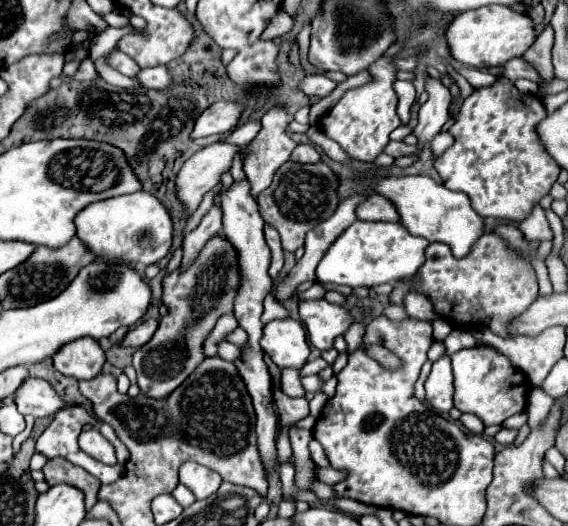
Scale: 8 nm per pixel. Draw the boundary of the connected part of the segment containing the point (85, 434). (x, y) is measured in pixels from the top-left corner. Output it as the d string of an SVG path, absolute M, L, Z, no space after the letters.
M92 427L88 431L82 431L80 437L78 437L78 445L92 459L96 459L96 461L100 461L104 465L116 465L114 447L106 437L102 437L102 433L98 429Z

